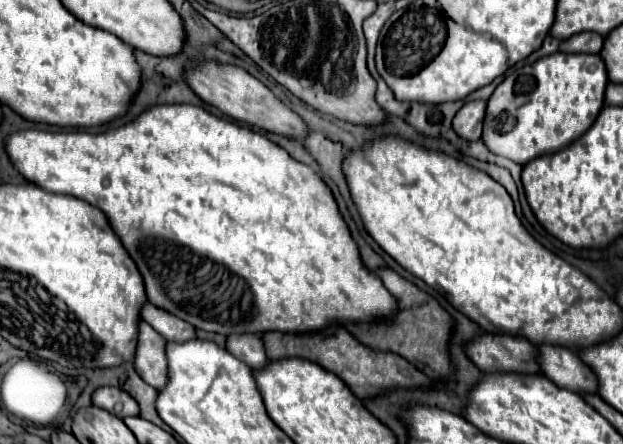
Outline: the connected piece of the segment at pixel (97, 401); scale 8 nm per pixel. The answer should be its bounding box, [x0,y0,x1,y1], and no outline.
[92,387,140,419]

